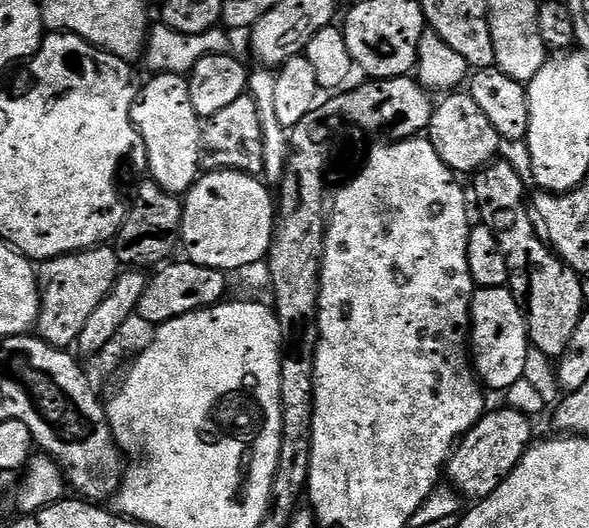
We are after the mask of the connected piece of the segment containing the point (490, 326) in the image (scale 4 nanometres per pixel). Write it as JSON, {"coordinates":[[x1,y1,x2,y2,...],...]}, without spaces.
{"coordinates":[[509,287,478,288,475,291,470,303,468,344,472,349,474,371,487,389,495,388,498,394,505,393,512,382,527,375,526,359,532,356,532,345,526,335,523,305,516,302]]}

